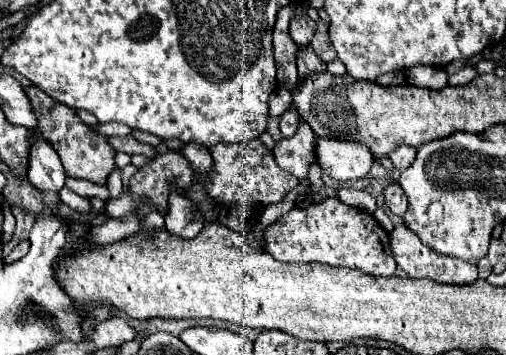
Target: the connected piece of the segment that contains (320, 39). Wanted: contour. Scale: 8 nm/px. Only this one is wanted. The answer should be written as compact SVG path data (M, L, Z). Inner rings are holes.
M319 19L319 21L317 21L317 27L315 27L315 35L313 35L313 39L311 39L311 47L315 49L315 53L317 53L325 63L337 59L335 49L333 49L333 45L331 45L331 41L329 41L327 29L329 29L327 23L325 23L323 19Z

